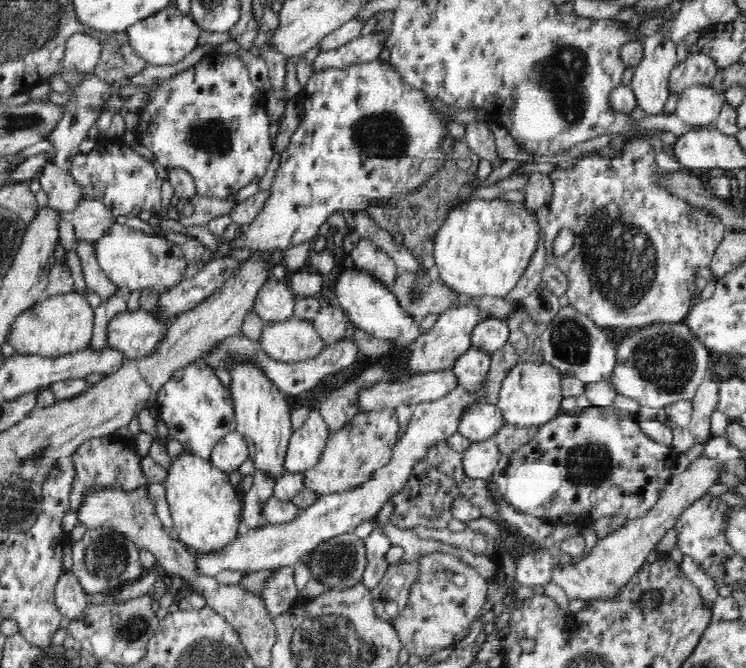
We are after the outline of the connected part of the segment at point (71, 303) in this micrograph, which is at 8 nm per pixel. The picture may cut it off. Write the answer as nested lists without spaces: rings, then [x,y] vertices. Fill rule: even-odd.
[[[73,291],[38,302],[31,310],[14,322],[13,333],[8,344],[15,352],[40,355],[44,358],[58,358],[91,348],[94,330],[95,310],[80,293]]]

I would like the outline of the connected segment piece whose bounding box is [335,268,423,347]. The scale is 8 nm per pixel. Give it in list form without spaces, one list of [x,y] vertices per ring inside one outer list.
[[[355,268],[346,269],[336,280],[335,293],[353,324],[374,338],[397,341],[400,345],[410,347],[423,333],[420,322],[402,308],[389,287],[367,272]]]

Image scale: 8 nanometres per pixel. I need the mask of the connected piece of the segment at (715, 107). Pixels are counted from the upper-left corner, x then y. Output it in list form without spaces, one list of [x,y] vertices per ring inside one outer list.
[[[690,86],[682,92],[675,113],[684,123],[704,127],[716,123],[724,98],[710,86]]]

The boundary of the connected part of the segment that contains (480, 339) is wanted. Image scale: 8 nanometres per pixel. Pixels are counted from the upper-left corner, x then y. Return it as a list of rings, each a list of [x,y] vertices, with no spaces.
[[[490,317],[482,319],[474,328],[472,346],[490,355],[500,350],[509,338],[510,327],[504,319]]]

